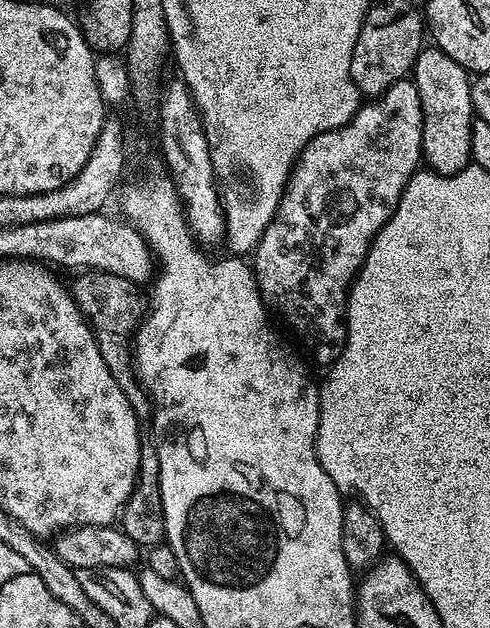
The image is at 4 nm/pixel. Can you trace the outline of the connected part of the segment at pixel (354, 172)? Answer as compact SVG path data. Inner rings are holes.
M404 80L393 84L382 96L360 105L359 111L348 120L345 126L336 130L326 130L319 134L299 154L299 159L295 161L295 167L287 177L287 187L279 201L277 212L265 228L265 232L259 238L253 251L253 269L255 279L259 285L259 294L266 302L268 311L279 313L279 318L307 345L307 350L323 365L323 368L330 367L332 362L341 356L343 346L347 342L347 291L351 289L359 274L359 269L363 267L363 261L367 258L367 253L371 247L371 242L381 232L381 228L393 216L409 180L415 175L416 170L420 169L423 157L423 113L421 112L421 96L417 96L417 88L414 81Z

